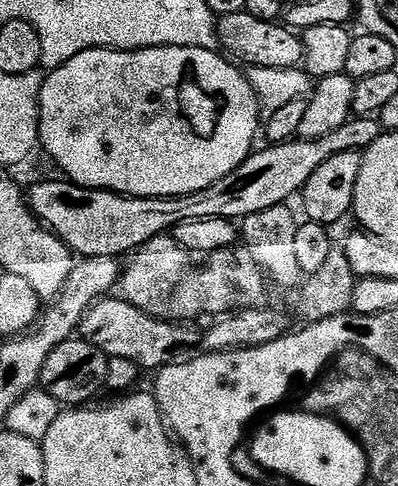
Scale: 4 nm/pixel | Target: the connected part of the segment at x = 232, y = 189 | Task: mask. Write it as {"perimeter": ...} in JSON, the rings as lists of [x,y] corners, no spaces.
{"perimeter":[[[353,116],[338,131],[330,131],[330,135],[322,135],[322,139],[293,139],[284,141],[280,145],[269,144],[268,149],[257,148],[252,156],[247,157],[237,169],[230,171],[218,183],[210,183],[197,193],[182,195],[181,197],[126,197],[123,193],[108,193],[104,189],[83,189],[81,185],[73,185],[67,179],[60,181],[40,181],[26,193],[28,208],[32,214],[40,220],[47,228],[51,229],[73,254],[81,258],[97,257],[106,255],[117,259],[131,254],[140,246],[155,237],[163,237],[169,231],[175,230],[176,226],[184,221],[194,219],[206,219],[207,217],[227,217],[229,219],[243,219],[255,212],[264,211],[266,208],[278,207],[291,202],[291,197],[301,192],[304,185],[326,163],[326,159],[334,159],[334,155],[343,153],[355,153],[363,151],[380,138],[382,126],[375,116],[358,117]]]}

